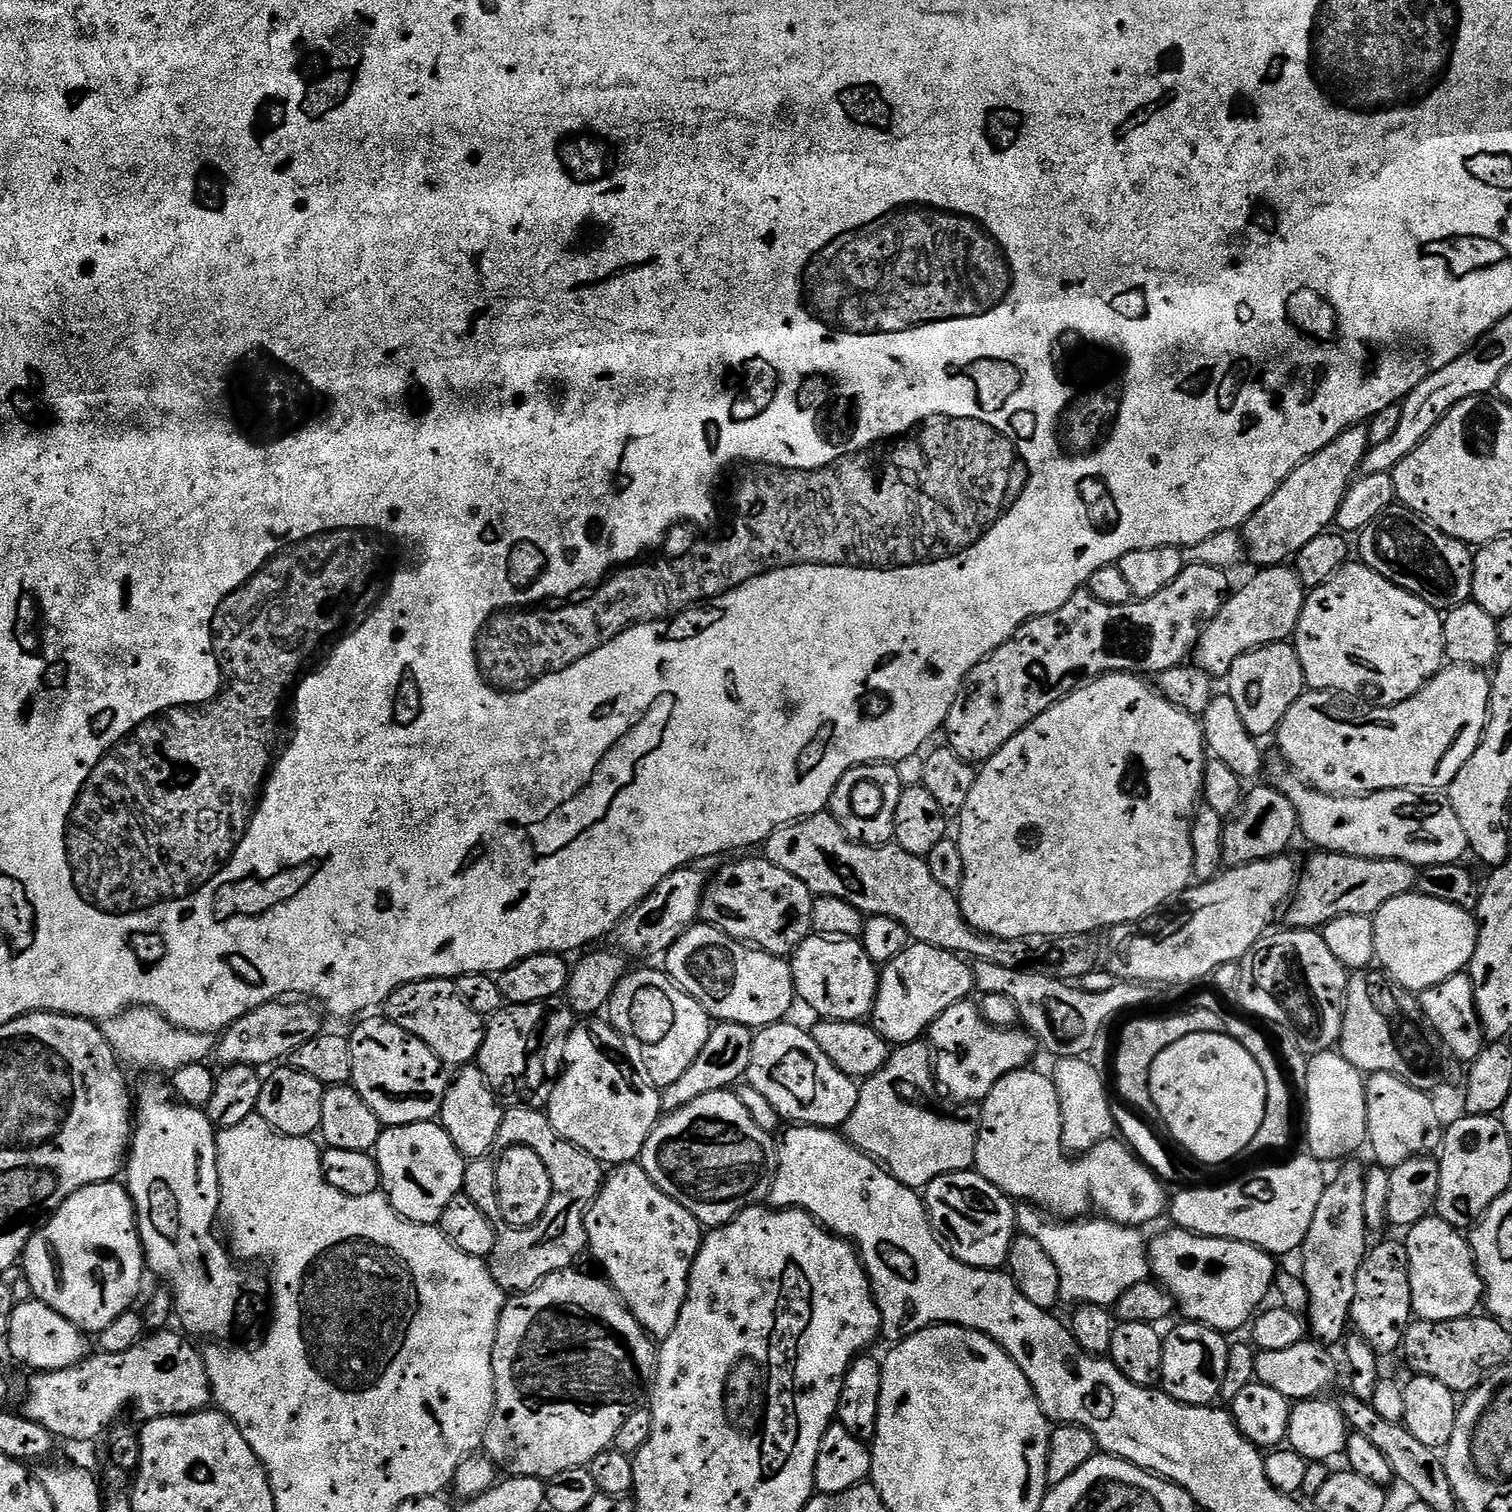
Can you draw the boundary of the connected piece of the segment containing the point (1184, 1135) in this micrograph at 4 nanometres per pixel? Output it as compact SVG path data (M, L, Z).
M1222 1032L1194 1033L1174 1042L1174 1046L1166 1046L1166 1050L1162 1050L1158 1054L1158 1058L1154 1058L1154 1066L1150 1066L1150 1094L1160 1115L1160 1120L1168 1129L1168 1133L1192 1155L1193 1160L1201 1165L1224 1164L1227 1160L1228 1163L1235 1161L1236 1157L1246 1150L1246 1146L1250 1146L1254 1134L1258 1134L1258 1129L1262 1126L1262 1118L1266 1118L1266 1074L1262 1074L1262 1066L1258 1066L1258 1062L1254 1062L1254 1054L1250 1054L1250 1050L1246 1050L1246 1046L1242 1046L1236 1037Z

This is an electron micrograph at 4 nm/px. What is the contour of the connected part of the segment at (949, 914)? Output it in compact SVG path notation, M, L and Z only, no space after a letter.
M831 811L819 812L792 824L783 824L774 829L762 845L763 855L774 866L782 866L786 874L794 874L816 896L833 896L850 902L859 912L868 916L889 916L908 931L913 941L929 944L947 952L954 952L973 961L989 960L994 966L1006 966L1006 970L1026 970L1030 974L1042 974L1065 982L1079 981L1087 972L1093 971L1098 964L1098 952L1092 949L1091 935L1083 936L1023 936L1022 938L998 938L985 936L983 932L969 926L964 921L957 893L951 888L941 886L930 874L927 859L910 854L896 847L895 843L859 844L852 840L838 826Z

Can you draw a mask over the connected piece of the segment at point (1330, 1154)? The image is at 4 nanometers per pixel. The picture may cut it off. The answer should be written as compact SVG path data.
M1339 1051L1323 1052L1307 1057L1308 1069L1304 1072L1304 1108L1308 1111L1308 1125L1304 1132L1308 1135L1307 1151L1315 1160L1344 1162L1360 1147L1365 1147L1368 1139L1368 1119L1366 1118L1365 1073L1360 1072Z

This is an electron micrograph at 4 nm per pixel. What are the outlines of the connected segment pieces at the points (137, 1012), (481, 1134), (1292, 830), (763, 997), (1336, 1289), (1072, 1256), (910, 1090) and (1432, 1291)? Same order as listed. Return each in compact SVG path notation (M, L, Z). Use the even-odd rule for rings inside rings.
M127 1008L125 1012L103 1021L102 1031L106 1042L125 1065L157 1068L165 1074L171 1074L182 1066L203 1064L215 1053L216 1038L213 1033L176 1028L153 1008Z
M475 1063L457 1067L453 1072L456 1073L453 1076L451 1073L447 1081L448 1089L442 1098L438 1122L446 1130L446 1134L450 1134L450 1142L458 1146L465 1161L477 1160L496 1148L502 1104Z
M1274 786L1252 788L1249 792L1247 789L1239 808L1224 826L1224 864L1235 866L1253 864L1259 860L1273 860L1275 856L1285 855L1292 839L1297 839L1297 836L1296 811L1294 806L1290 806L1290 798L1286 798L1286 794L1282 794Z
M697 922L684 931L668 947L666 959L666 971L675 984L691 994L716 1022L744 1024L753 1030L767 1028L770 1024L781 1023L789 1013L792 1002L797 999L792 965L785 957L772 956L742 940L735 940L733 936L726 935L720 928L707 922Z
M1356 1162L1341 1163L1340 1173L1325 1183L1322 1202L1314 1210L1314 1222L1310 1222L1302 1249L1302 1279L1308 1291L1306 1324L1311 1335L1325 1346L1339 1345L1349 1331L1354 1282L1358 1282L1358 1266L1362 1266L1362 1258L1370 1247L1370 1233L1362 1210L1366 1168L1352 1163Z
M1035 1206L1017 1207L1016 1226L1023 1235L1040 1243L1046 1254L1050 1254L1050 1262L1054 1262L1058 1270L1060 1299L1064 1302L1069 1300L1069 1305L1097 1304L1108 1308L1114 1306L1118 1298L1122 1298L1122 1294L1130 1290L1130 1286L1138 1286L1138 1282L1149 1279L1148 1250L1145 1237L1140 1237L1140 1228L1130 1228L1103 1218L1076 1218L1071 1222L1061 1222L1059 1219L1049 1218Z
M927 1043L902 1044L893 1047L884 1068L859 1085L858 1106L842 1125L843 1135L859 1152L885 1165L888 1173L907 1188L923 1190L930 1181L951 1172L967 1172L976 1163L976 1139L980 1129L980 1108L975 1103L959 1105L956 1116L940 1101L941 1089L936 1083L934 1057Z
M1439 1214L1422 1218L1422 1222L1407 1229L1406 1236L1408 1240L1405 1239L1403 1245L1408 1255L1413 1313L1419 1319L1430 1322L1472 1316L1484 1300L1484 1283L1476 1268L1469 1237L1453 1228Z

